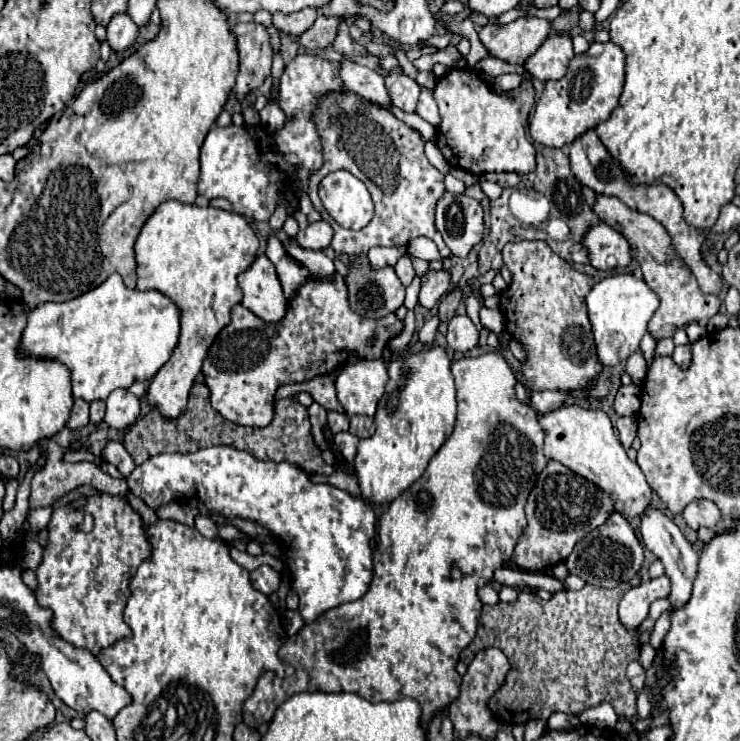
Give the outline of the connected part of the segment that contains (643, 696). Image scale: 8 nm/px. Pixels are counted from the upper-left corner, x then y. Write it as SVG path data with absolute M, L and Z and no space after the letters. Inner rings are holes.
M642 691L640 695L638 695L638 719L644 719L648 713L650 713L650 709L652 709L652 703L650 703L650 697L648 697L648 691Z

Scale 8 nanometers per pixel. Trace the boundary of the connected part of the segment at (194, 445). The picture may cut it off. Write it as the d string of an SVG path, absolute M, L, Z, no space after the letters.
M194 383L188 399L188 409L178 419L164 419L156 409L152 409L146 417L136 421L124 435L124 447L132 455L134 463L140 465L148 457L160 455L160 453L194 453L196 449L206 449L212 445L232 445L236 449L244 449L252 453L258 459L270 459L270 461L288 461L292 465L302 467L304 471L330 475L334 469L324 463L320 457L320 449L314 445L310 435L310 421L308 411L304 405L300 405L294 397L278 399L274 419L270 425L258 429L258 427L244 427L230 423L228 419L220 417L210 405L210 391L204 383Z

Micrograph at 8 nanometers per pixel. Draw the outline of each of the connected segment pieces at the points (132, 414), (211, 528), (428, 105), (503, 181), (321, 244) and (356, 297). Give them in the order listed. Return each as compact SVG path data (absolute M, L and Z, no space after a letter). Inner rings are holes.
M114 389L106 399L106 417L104 421L111 428L124 430L138 417L140 401L128 389Z
M198 517L196 519L196 529L206 537L206 539L218 539L218 525L208 519L208 517Z
M420 87L420 101L418 101L418 107L416 107L416 113L426 119L430 125L438 125L440 123L440 115L438 115L438 107L436 107L436 101L432 97L432 91L426 89L426 87Z
M516 172L486 173L485 178L488 181L498 183L503 188L516 186L521 179Z
M318 221L318 223L310 223L304 231L298 231L296 235L296 243L304 249L314 249L314 251L320 251L320 249L326 249L330 247L330 241L332 241L332 227L326 223L326 221Z
M348 263L348 303L360 317L382 319L404 303L404 285L394 267L372 269L368 263Z

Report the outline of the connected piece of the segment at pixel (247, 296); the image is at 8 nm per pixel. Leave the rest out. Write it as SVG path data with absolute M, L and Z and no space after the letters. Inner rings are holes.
M256 255L252 265L240 273L238 285L244 293L242 305L268 323L276 323L286 313L286 297L274 263L266 255Z

